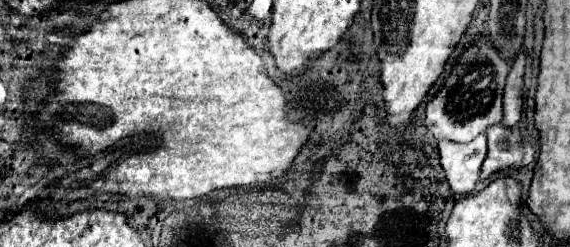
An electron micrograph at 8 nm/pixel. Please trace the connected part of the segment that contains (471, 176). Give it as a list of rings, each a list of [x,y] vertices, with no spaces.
[[[485,134],[477,136],[469,144],[441,140],[439,154],[441,154],[441,166],[451,184],[451,190],[457,194],[473,192],[481,176],[481,164],[487,156]]]

